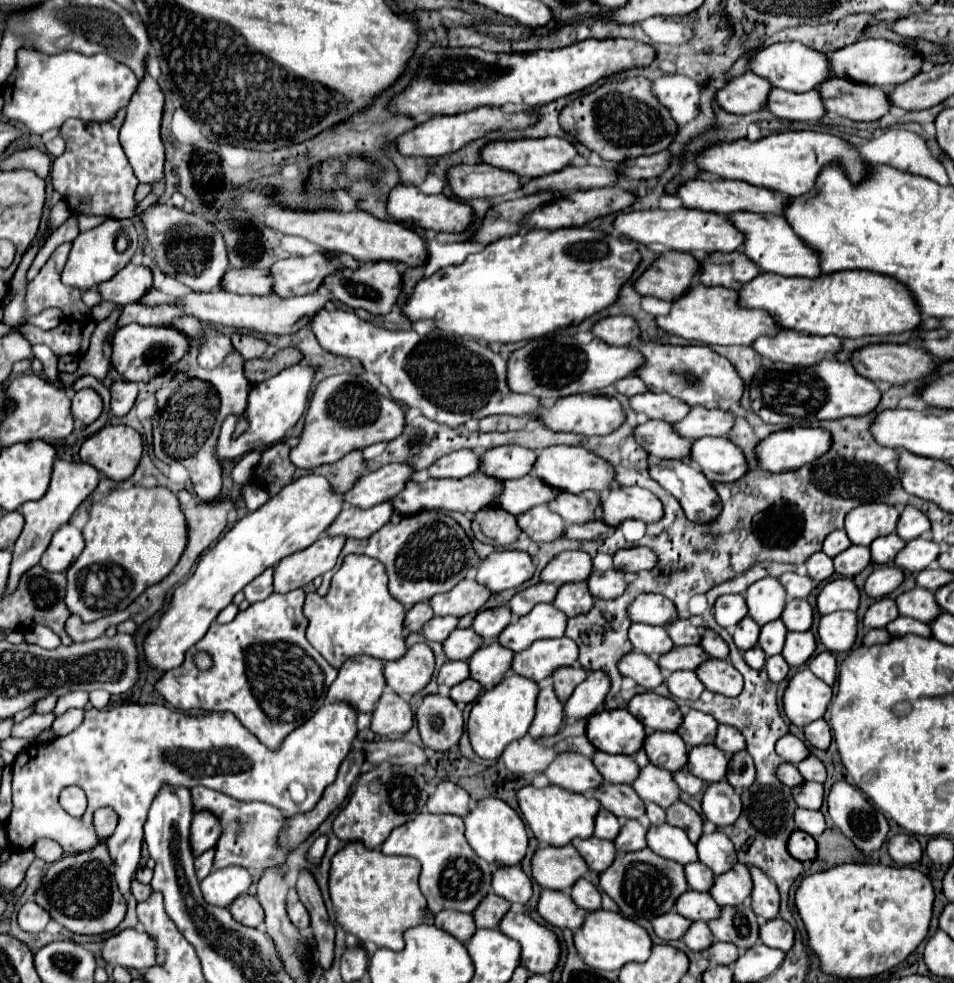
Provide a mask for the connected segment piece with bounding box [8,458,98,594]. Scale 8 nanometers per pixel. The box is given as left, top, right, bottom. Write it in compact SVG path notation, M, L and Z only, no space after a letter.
M58 458L54 462L48 492L36 502L22 504L22 516L26 520L26 526L24 526L20 538L14 544L14 560L12 560L12 568L10 568L8 594L12 590L16 590L16 582L20 580L20 574L24 574L24 570L30 570L32 566L36 566L40 562L40 556L48 548L48 542L50 542L52 534L62 524L66 524L70 520L70 516L76 512L76 508L86 500L86 496L96 486L98 486L98 470L96 468L92 468L92 466L84 464L84 462L78 462L78 460L64 460L64 458Z

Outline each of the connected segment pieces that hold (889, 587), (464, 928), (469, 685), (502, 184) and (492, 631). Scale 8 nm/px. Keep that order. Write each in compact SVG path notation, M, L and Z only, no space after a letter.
M880 566L868 576L868 580L864 584L864 590L866 590L866 594L870 598L880 600L880 598L888 596L890 592L894 592L900 586L902 578L904 576L902 576L900 568L896 568L896 566Z
M442 910L440 914L434 916L434 924L440 930L458 938L460 942L466 942L476 930L476 926L472 922L472 916L466 914L466 912L456 912L456 910Z
M466 678L464 682L452 686L452 690L450 690L450 698L454 702L464 702L464 704L476 700L478 694L480 694L480 684L476 680L472 680L472 678Z
M458 164L446 170L446 182L456 198L488 198L516 192L522 182L512 172L500 172L488 164Z
M508 606L480 610L474 616L472 630L480 634L484 640L492 640L492 638L498 638L498 634L510 624L510 620L512 620L512 612Z

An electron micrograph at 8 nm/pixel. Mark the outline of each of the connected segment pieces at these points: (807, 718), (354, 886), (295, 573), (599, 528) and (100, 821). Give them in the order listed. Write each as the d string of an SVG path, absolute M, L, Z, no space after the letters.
M802 668L788 680L782 702L788 720L794 726L802 728L812 720L824 716L830 698L832 688L820 678L816 678L808 668Z
M360 840L348 842L342 850L338 850L330 864L330 900L336 908L336 922L350 934L356 934L362 942L374 942L380 948L390 950L402 950L404 930L416 926L416 924L430 924L430 918L422 916L422 908L426 908L426 898L418 888L418 874L420 874L420 862L408 856L386 856L380 850L368 850Z
M322 534L312 546L284 558L274 568L274 592L290 592L310 584L316 576L332 570L346 538Z
M594 520L594 522L586 522L586 524L574 524L568 526L564 530L564 538L572 538L572 540L598 540L598 538L606 538L614 532L614 528L610 528L608 524L604 524L602 520Z
M100 808L94 812L94 828L100 836L100 840L106 840L112 836L112 832L118 826L118 814L112 808Z

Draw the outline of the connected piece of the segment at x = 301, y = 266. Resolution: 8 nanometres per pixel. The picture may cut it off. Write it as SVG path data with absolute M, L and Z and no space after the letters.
M312 254L308 258L286 258L272 264L272 294L278 294L280 298L292 298L292 296L304 296L312 294L322 280L340 266L356 268L358 260L352 256L342 258L328 258L324 254Z

